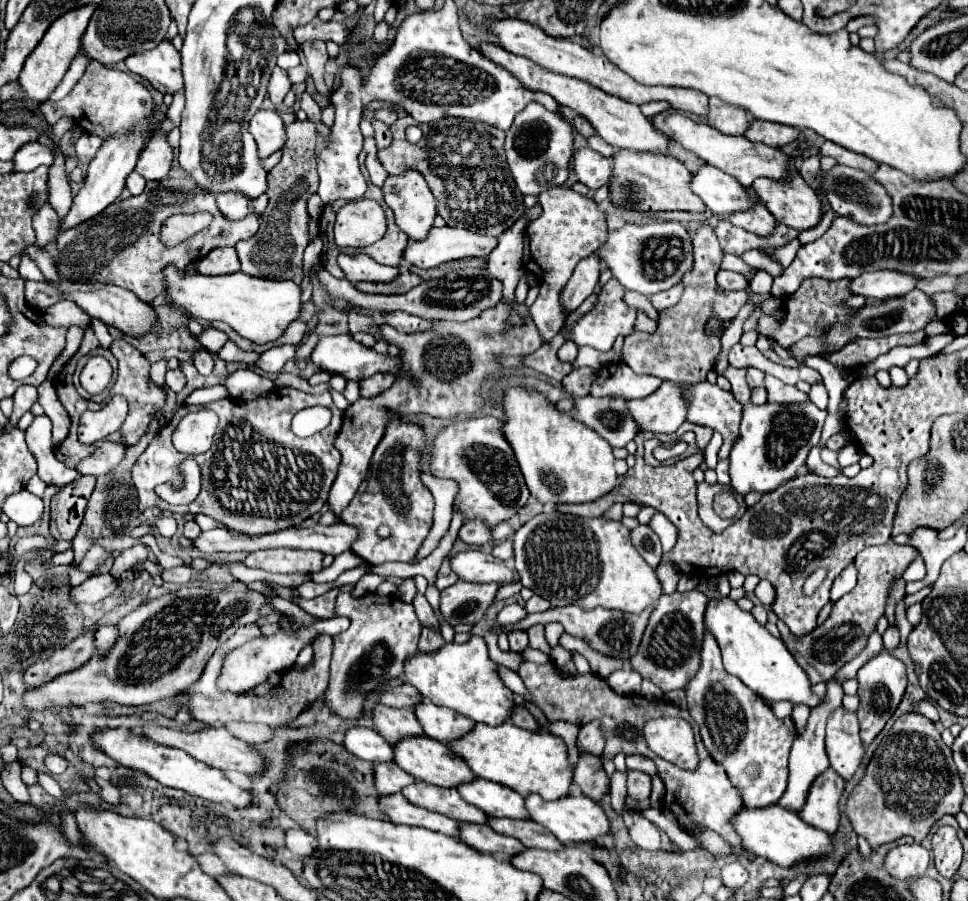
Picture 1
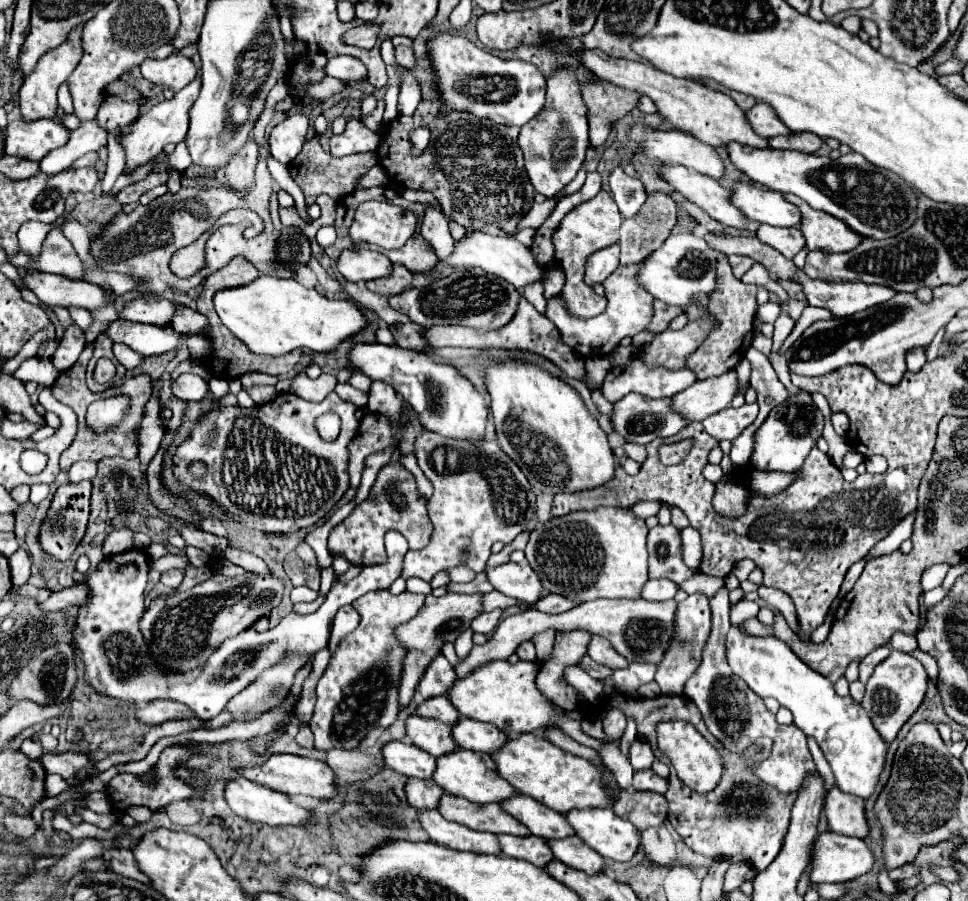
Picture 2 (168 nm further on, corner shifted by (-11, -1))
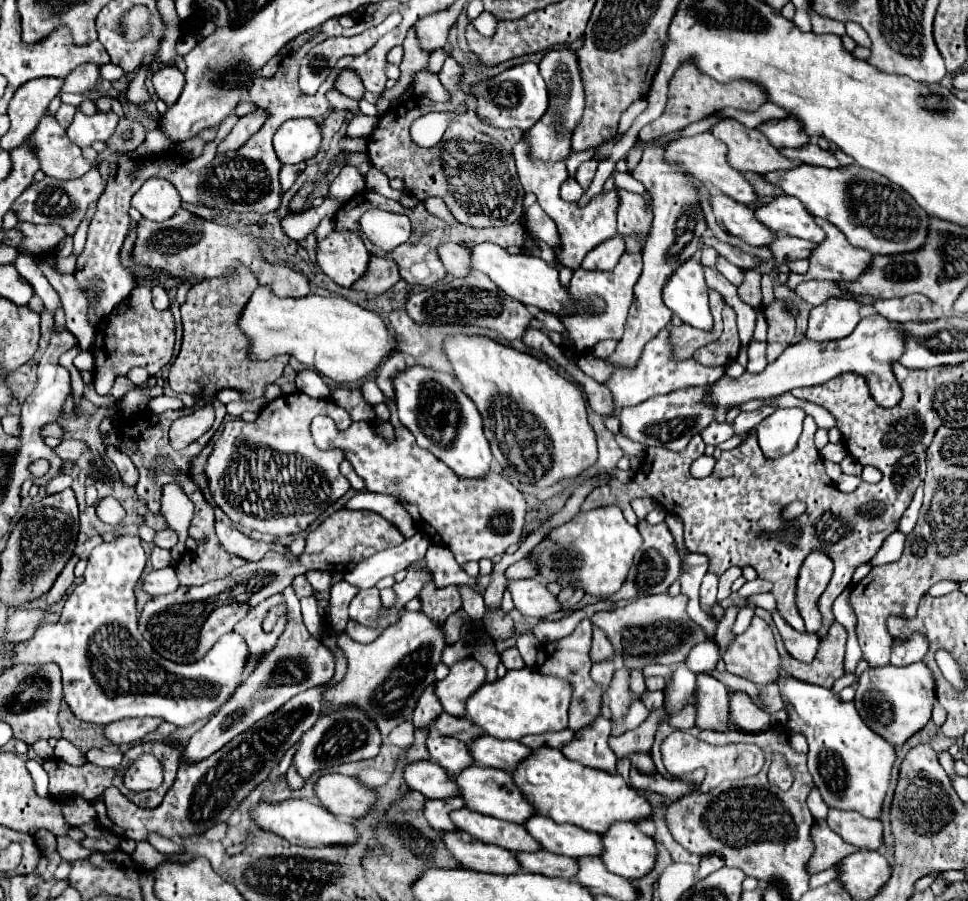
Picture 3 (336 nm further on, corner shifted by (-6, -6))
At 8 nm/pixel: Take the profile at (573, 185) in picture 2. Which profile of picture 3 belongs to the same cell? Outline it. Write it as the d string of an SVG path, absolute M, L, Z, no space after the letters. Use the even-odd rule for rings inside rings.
M588 149L584 151L572 151L569 158L566 160L566 168L569 177L575 177L577 168L581 163L592 159L595 154L595 149Z

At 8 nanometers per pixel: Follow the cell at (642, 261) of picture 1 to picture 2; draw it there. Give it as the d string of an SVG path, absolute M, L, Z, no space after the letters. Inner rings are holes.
M684 230L672 232L658 250L654 250L650 256L642 260L636 280L656 300L686 306L692 300L706 304L714 288L714 276L716 276L716 252L706 244L704 238Z

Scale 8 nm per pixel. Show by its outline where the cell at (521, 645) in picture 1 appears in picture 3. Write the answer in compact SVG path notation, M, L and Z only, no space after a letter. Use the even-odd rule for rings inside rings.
M511 647L511 649L505 649L501 653L501 663L507 667L507 669L523 669L525 663L517 651L517 647Z

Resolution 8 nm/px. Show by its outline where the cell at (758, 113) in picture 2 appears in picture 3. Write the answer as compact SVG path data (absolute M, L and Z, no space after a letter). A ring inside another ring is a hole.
M797 117L773 119L773 121L759 125L759 129L767 135L771 145L777 147L777 149L781 149L781 147L801 147L801 145L809 143L809 137L803 133L803 125Z

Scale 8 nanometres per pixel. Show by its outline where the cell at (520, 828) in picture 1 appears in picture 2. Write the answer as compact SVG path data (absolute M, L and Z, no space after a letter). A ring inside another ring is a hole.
M578 836L548 840L548 846L554 852L556 860L560 860L572 868L578 868L578 870L588 872L588 874L604 872L602 856L596 850L592 850L590 846L586 846Z

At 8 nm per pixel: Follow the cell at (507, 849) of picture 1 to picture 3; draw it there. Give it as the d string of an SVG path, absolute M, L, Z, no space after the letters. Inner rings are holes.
M545 849L535 851L535 853L517 853L519 863L523 871L539 873L545 877L563 877L563 879L573 879L579 871L579 861L563 855L549 853Z

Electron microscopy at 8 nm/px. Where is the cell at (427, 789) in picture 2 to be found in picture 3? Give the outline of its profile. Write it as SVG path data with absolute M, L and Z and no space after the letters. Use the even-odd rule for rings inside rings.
M455 797L451 801L427 801L427 805L425 805L425 817L439 831L445 831L445 833L457 831L457 827L451 821L449 813L455 811L455 809L463 809L463 807L465 807L465 801L461 797Z

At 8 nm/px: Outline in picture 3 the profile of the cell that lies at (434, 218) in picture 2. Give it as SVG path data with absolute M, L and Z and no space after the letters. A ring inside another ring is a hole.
M445 243L439 247L439 257L453 277L467 277L473 267L471 267L471 253L465 247L459 247L455 243Z

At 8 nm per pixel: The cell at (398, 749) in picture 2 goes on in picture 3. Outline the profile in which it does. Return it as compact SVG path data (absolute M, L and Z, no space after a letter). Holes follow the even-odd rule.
M415 761L405 767L405 781L411 789L423 793L427 799L461 797L455 779L433 761Z

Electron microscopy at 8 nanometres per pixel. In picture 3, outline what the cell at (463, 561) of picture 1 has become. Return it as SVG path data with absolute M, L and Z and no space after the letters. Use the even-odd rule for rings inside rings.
M525 579L525 581L509 581L507 589L513 595L515 609L529 617L545 619L547 615L559 611L563 605L559 599L537 579Z

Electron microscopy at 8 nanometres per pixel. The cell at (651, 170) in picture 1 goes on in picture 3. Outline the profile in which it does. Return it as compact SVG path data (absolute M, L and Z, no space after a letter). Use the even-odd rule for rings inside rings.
M715 195L711 205L715 209L717 221L723 225L723 229L727 229L727 233L755 247L765 247L773 243L775 233L769 227L761 225L751 207L733 201L731 197L725 195Z

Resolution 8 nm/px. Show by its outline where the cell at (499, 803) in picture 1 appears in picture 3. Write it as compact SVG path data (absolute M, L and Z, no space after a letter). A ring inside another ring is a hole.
M535 815L527 821L525 829L543 845L545 851L557 855L567 855L573 859L603 855L601 835L575 825L559 825L545 815Z

